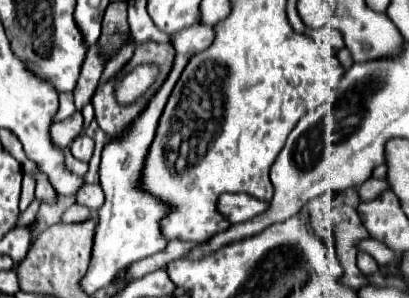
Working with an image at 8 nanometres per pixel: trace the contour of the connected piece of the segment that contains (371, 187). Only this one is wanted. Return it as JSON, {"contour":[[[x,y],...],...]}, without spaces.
{"contour":[[[370,178],[366,180],[362,186],[358,186],[358,196],[360,196],[360,202],[368,202],[368,200],[374,200],[382,190],[388,188],[388,182],[386,180],[376,180],[376,178]]]}

